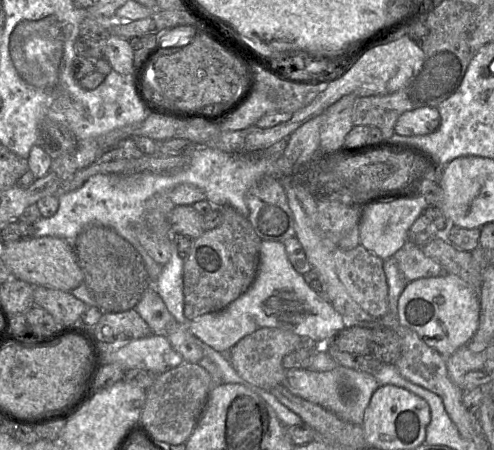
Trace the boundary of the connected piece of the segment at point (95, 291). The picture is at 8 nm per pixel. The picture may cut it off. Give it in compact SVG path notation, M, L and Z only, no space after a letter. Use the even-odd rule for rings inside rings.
M90 225L71 243L84 274L83 284L93 294L103 312L120 313L134 309L144 293L154 288L140 253L114 229Z

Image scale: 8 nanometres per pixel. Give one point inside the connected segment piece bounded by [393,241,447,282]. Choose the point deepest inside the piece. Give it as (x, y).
(413, 263)

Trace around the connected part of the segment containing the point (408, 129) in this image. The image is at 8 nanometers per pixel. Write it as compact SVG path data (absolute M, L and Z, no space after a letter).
M421 107L401 114L394 129L402 136L425 135L436 131L440 122L437 107Z

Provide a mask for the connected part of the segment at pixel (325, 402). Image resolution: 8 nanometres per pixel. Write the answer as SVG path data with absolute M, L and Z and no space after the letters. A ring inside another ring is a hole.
M339 365L332 370L324 372L310 369L286 370L284 386L292 394L331 411L343 421L362 425L367 405L379 384L373 373L361 372Z

